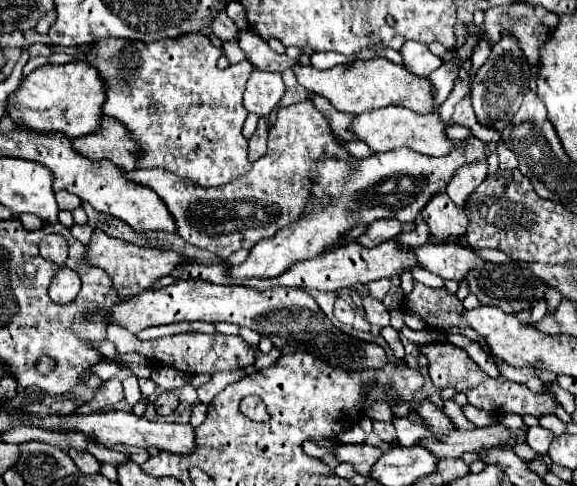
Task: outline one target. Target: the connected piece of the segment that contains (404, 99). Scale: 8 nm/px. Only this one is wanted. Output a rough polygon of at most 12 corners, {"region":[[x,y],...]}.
{"region":[[383,57],[297,81],[343,113],[433,111],[433,85]]}

